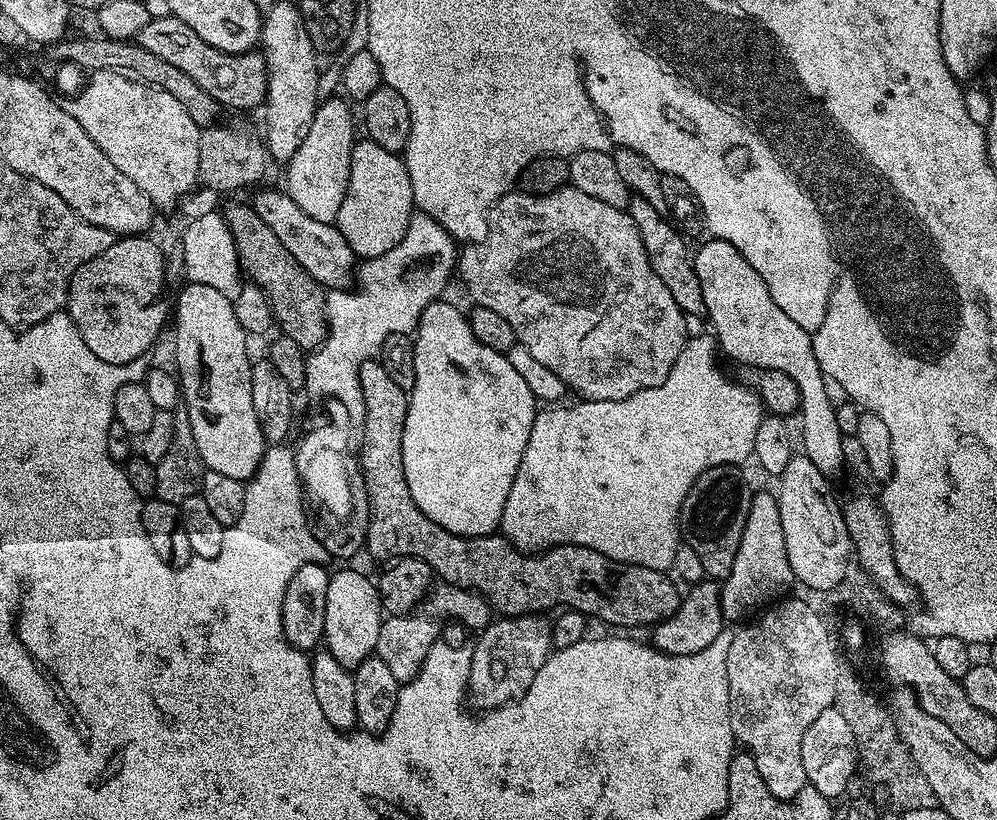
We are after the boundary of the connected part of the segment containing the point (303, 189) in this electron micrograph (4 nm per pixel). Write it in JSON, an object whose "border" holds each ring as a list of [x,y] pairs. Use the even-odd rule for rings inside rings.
{"border":[[[326,100],[317,103],[314,122],[310,122],[310,130],[306,130],[302,146],[294,150],[294,158],[286,161],[288,173],[283,173],[282,180],[288,183],[288,196],[294,198],[294,202],[298,202],[298,206],[302,206],[302,210],[306,210],[310,218],[318,218],[318,222],[335,224],[338,209],[342,206],[342,198],[346,198],[350,182],[352,148],[356,145],[358,133],[352,125],[349,101]]]}

